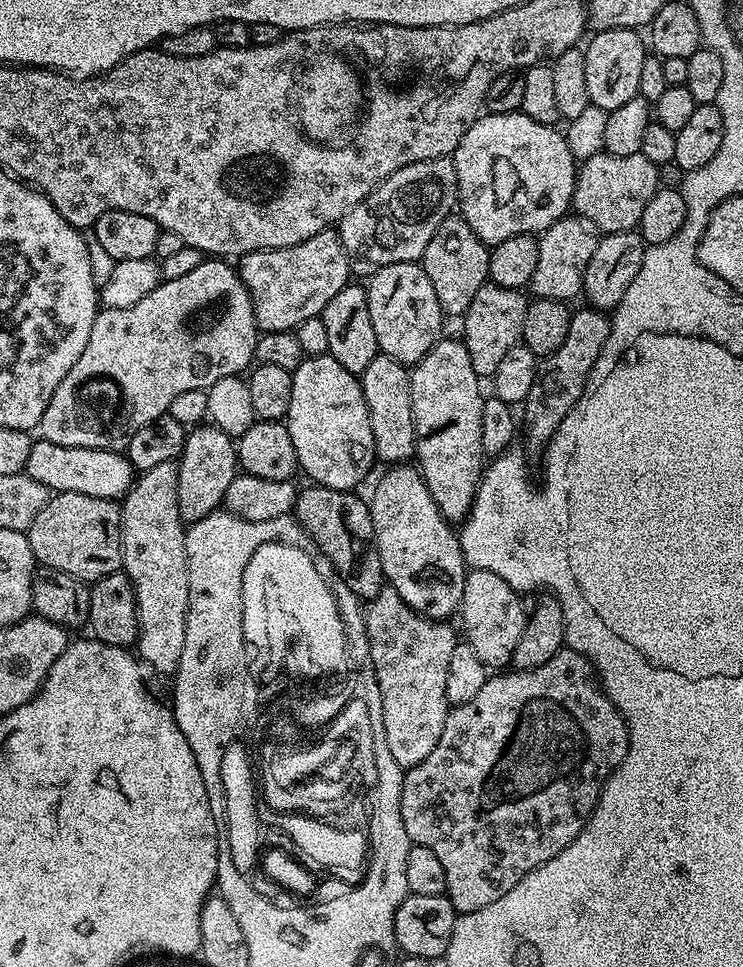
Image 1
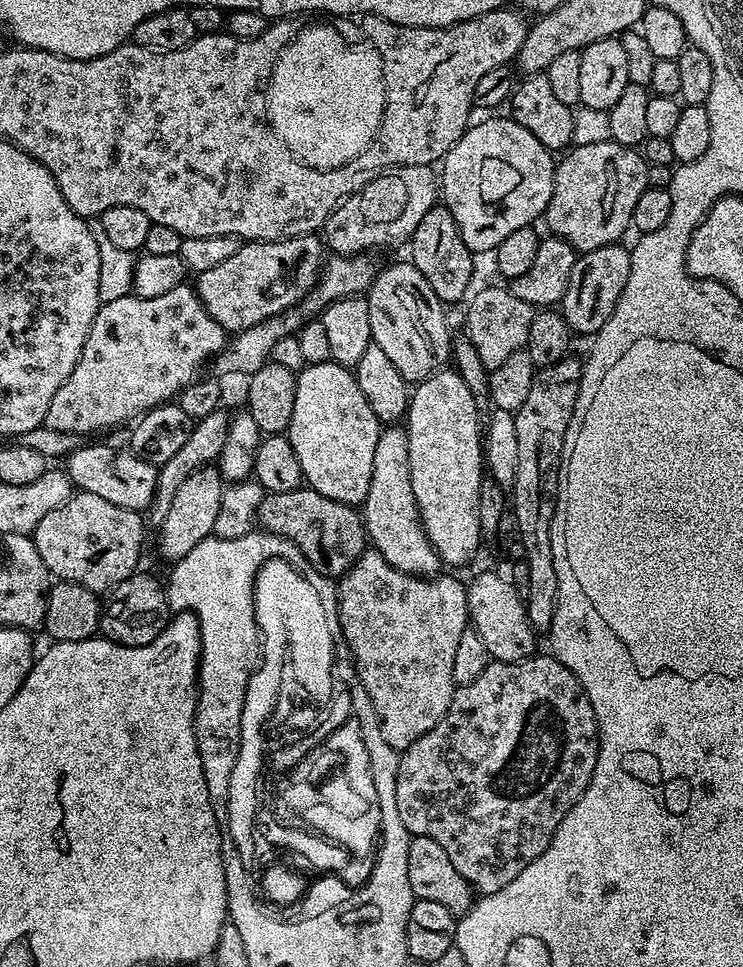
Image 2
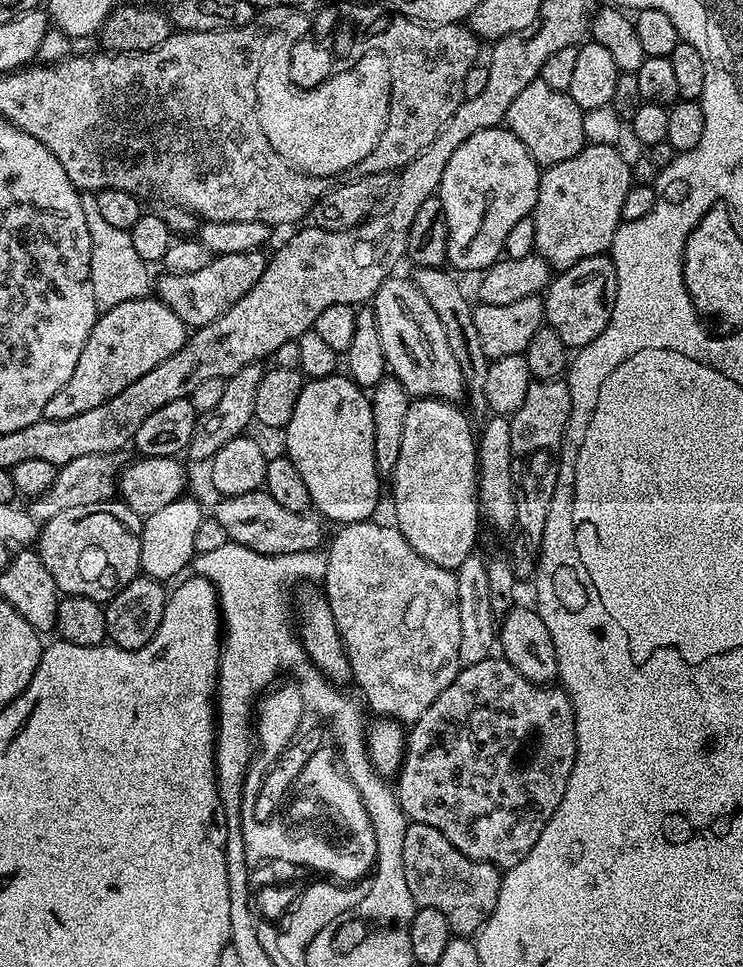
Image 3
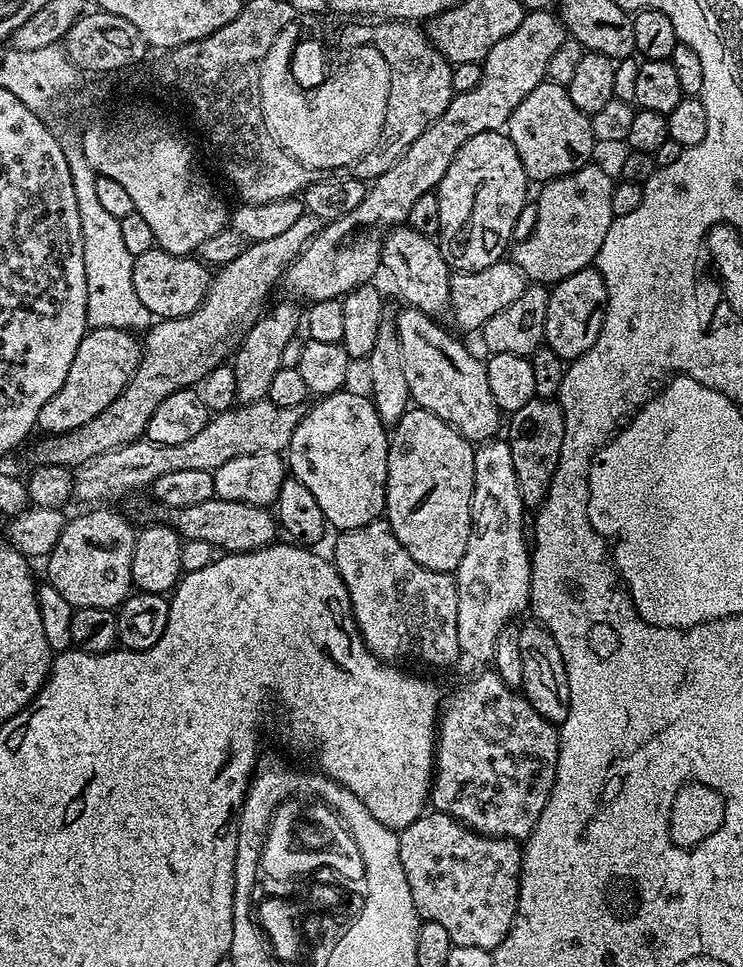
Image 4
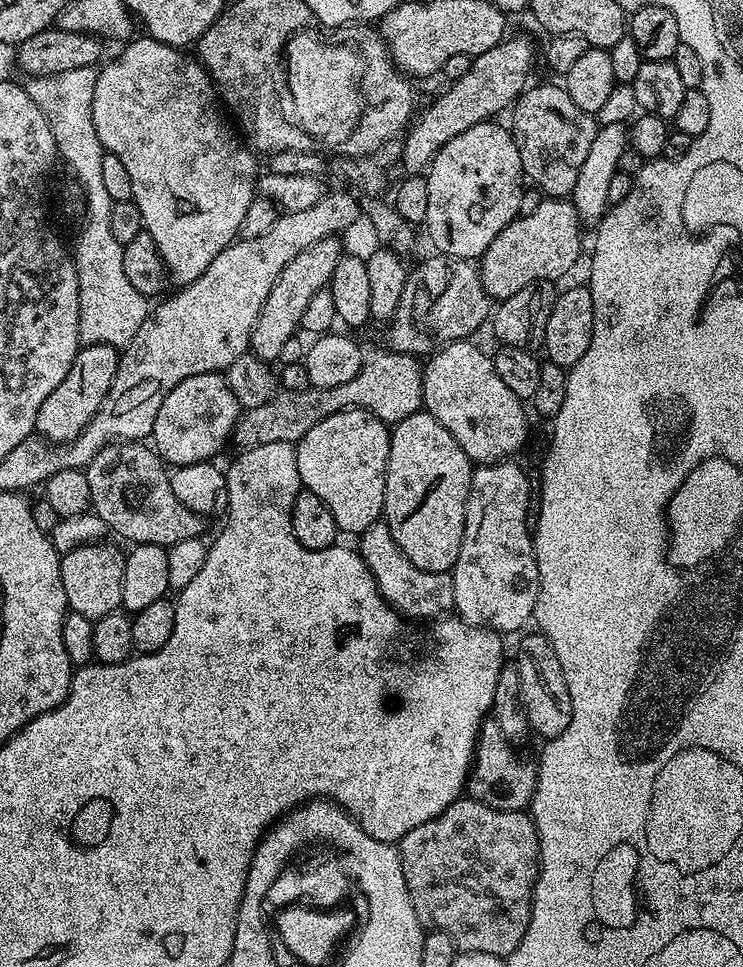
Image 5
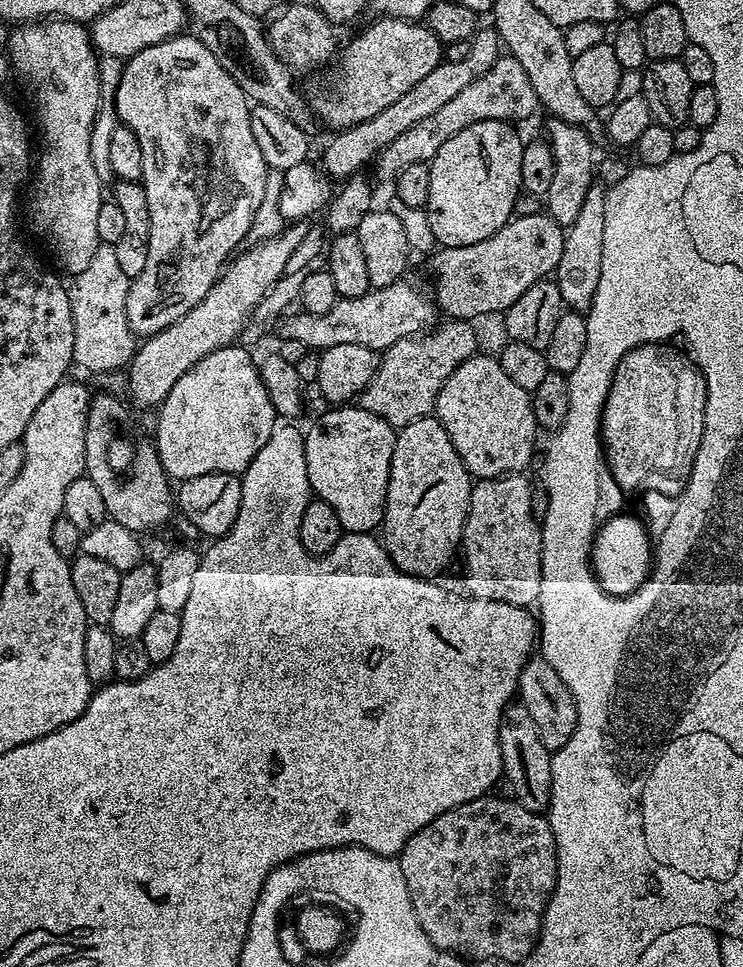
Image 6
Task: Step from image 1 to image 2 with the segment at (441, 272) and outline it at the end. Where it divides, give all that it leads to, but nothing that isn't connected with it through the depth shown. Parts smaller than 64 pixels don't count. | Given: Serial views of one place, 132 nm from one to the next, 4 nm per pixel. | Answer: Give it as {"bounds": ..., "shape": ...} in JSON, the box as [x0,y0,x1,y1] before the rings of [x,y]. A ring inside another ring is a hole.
{"bounds":[410,206,473,306],"shape":[[[437,206],[426,210],[422,222],[418,222],[418,230],[414,230],[412,235],[411,248],[410,263],[419,270],[422,278],[426,278],[426,282],[430,282],[430,290],[438,294],[441,302],[451,306],[455,300],[463,301],[468,296],[473,253],[469,252],[466,242],[462,242],[462,234],[458,234],[458,226],[448,208]]]}

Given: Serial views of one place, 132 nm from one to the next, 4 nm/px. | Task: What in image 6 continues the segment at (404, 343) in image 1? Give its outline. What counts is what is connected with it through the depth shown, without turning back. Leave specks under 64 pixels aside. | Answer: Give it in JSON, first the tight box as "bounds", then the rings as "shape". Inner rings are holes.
{"bounds":[434,354,538,480],"shape":[[[477,354],[459,364],[454,374],[450,374],[450,378],[446,378],[446,382],[440,387],[434,415],[446,430],[454,450],[458,450],[468,475],[473,478],[489,480],[495,476],[520,474],[532,460],[532,447],[535,446],[538,435],[532,397],[507,376],[495,355]]]}

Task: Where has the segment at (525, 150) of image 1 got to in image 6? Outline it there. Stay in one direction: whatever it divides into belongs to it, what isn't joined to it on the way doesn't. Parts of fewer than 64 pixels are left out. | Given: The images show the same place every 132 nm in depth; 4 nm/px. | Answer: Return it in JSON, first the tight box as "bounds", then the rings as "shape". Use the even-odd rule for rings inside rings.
{"bounds":[426,120,525,248],"shape":[[[483,120],[458,130],[454,138],[442,142],[442,150],[428,164],[430,198],[426,205],[428,228],[445,248],[474,246],[482,238],[490,238],[516,212],[516,202],[522,195],[522,150],[525,141],[511,123]]]}

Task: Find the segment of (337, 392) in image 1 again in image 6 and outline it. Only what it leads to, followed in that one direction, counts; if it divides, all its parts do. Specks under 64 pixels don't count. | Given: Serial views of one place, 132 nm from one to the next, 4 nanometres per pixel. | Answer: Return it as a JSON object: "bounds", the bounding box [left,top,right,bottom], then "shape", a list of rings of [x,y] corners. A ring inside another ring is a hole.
{"bounds":[304,406,397,533],"shape":[[[332,406],[327,410],[329,412],[322,413],[304,432],[308,487],[315,499],[326,502],[326,506],[338,514],[338,522],[342,522],[345,533],[375,533],[384,523],[384,503],[388,497],[390,462],[394,454],[397,429],[378,418],[378,414],[370,414],[370,410],[359,406]]]}

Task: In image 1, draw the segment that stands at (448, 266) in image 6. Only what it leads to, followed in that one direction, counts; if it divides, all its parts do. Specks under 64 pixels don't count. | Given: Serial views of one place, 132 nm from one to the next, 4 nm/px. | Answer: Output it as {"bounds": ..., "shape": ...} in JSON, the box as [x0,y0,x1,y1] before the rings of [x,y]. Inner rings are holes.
{"bounds":[572,151,658,233],"shape":[[[602,151],[579,165],[572,194],[572,208],[575,215],[587,220],[593,229],[601,233],[627,232],[639,225],[642,209],[646,207],[646,202],[650,202],[650,198],[654,198],[658,182],[657,165],[641,152],[612,156]]]}

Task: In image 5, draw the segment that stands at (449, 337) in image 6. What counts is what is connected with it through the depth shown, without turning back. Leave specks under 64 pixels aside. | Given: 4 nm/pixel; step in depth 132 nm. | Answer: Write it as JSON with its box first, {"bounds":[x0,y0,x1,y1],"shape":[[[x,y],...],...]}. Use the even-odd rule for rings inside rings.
{"bounds":[234,350,424,450],"shape":[[[384,350],[381,356],[365,359],[362,370],[350,382],[329,388],[307,388],[301,392],[285,392],[267,400],[262,406],[247,409],[236,421],[234,440],[247,450],[266,446],[266,442],[286,442],[295,445],[318,422],[326,422],[330,414],[338,414],[347,408],[362,408],[374,414],[389,426],[395,426],[402,418],[421,411],[424,407],[424,369],[421,361],[406,352]]]}

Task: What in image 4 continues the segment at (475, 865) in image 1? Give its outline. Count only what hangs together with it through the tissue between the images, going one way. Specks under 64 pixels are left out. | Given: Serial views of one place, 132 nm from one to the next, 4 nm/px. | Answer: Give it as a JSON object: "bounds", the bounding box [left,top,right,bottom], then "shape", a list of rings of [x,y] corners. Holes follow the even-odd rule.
{"bounds":[430,670,560,842],"shape":[[[494,670],[480,672],[469,684],[464,684],[460,688],[460,693],[449,702],[443,705],[442,715],[438,720],[438,743],[436,746],[435,767],[438,769],[438,782],[433,783],[430,793],[430,804],[435,811],[450,814],[455,820],[462,824],[467,824],[475,832],[482,836],[506,836],[510,840],[517,842],[527,841],[528,835],[536,828],[538,818],[546,806],[546,802],[552,793],[554,778],[556,777],[556,767],[558,766],[558,750],[560,749],[560,733],[557,725],[552,724],[538,710],[530,706],[530,702],[517,689],[509,686]],[[487,732],[492,735],[492,748],[488,748]]]}

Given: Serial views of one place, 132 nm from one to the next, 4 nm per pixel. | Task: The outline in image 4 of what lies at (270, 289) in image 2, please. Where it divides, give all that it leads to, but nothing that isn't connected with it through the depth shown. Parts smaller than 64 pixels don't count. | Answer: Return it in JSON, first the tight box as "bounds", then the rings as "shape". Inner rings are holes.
{"bounds":[132,246,213,320],"shape":[[[157,246],[146,250],[146,254],[133,256],[132,261],[134,291],[138,293],[142,306],[146,306],[146,310],[150,310],[153,317],[161,320],[189,316],[206,298],[208,286],[212,283],[213,273],[209,265],[191,255],[175,256]]]}

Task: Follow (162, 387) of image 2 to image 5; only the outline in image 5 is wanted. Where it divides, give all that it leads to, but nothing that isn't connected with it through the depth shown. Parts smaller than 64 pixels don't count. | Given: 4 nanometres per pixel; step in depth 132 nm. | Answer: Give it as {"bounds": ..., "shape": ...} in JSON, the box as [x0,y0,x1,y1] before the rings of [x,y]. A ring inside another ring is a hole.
{"bounds":[35,344,118,445],"shape":[[[105,344],[83,345],[76,353],[66,378],[62,378],[62,382],[58,382],[54,394],[50,394],[50,398],[46,398],[46,402],[42,402],[42,406],[38,410],[35,431],[45,440],[55,442],[57,445],[67,445],[75,440],[102,406],[102,402],[114,382],[117,359],[118,352],[115,348]]]}

